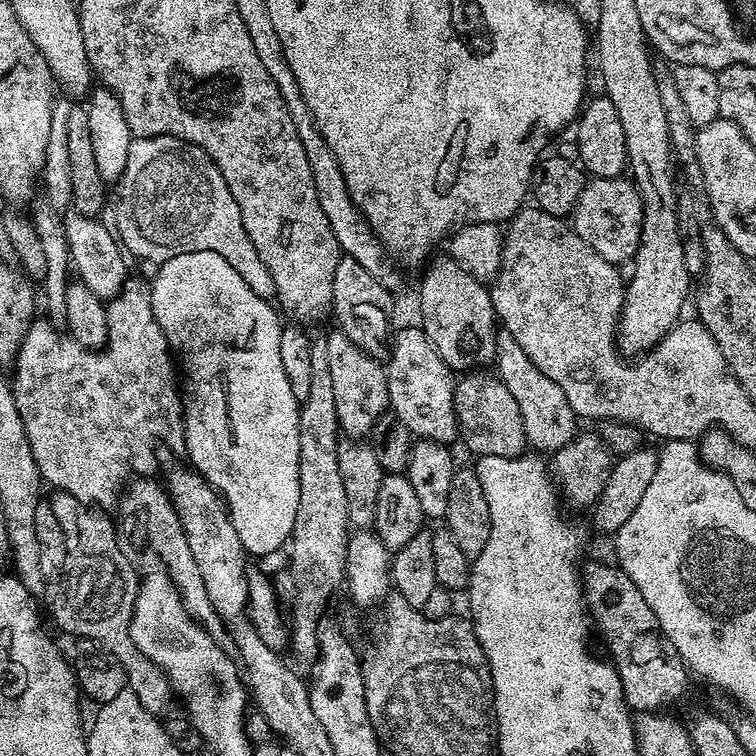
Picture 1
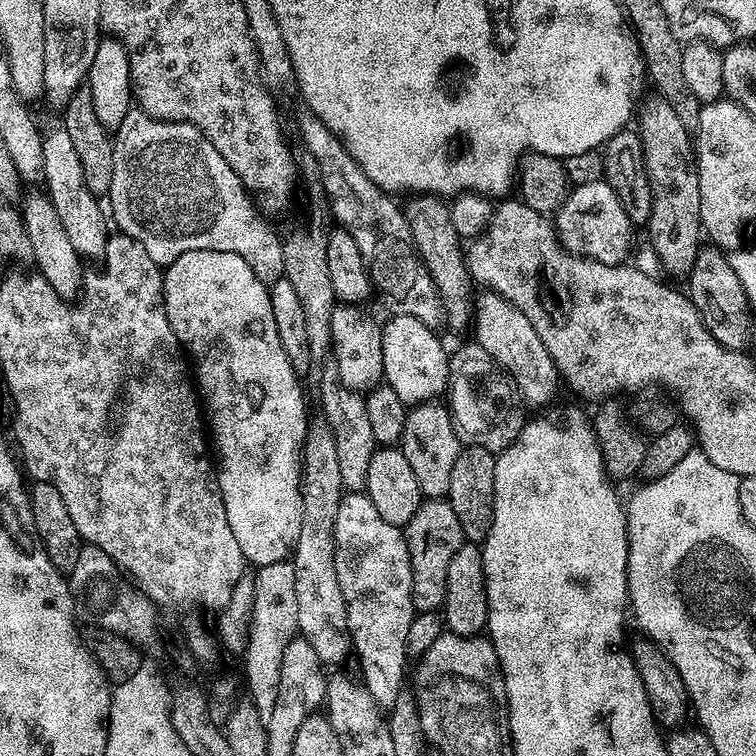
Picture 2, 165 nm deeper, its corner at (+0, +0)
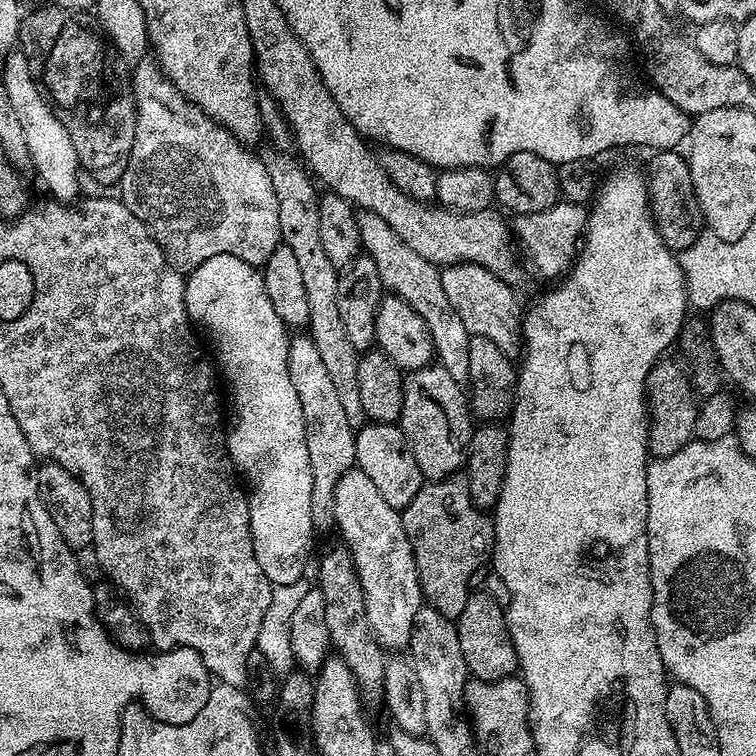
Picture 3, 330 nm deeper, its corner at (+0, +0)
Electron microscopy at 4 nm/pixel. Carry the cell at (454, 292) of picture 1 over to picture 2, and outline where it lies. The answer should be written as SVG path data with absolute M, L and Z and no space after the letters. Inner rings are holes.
M412 194L403 201L406 226L410 226L410 238L422 258L428 273L436 283L436 289L444 297L444 308L449 321L456 324L469 323L470 304L460 300L464 296L464 280L469 279L466 254L462 249L462 238L450 222L449 201L431 194Z

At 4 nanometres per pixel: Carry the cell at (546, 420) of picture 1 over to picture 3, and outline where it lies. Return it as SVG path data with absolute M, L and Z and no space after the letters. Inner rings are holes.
M450 264L440 268L442 290L454 306L454 314L462 318L469 336L485 336L509 354L519 353L522 348L522 304L516 301L513 285L499 280L490 270L477 264Z

